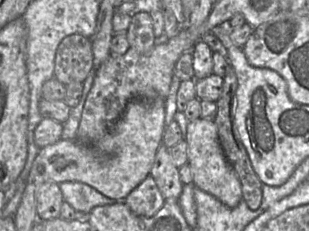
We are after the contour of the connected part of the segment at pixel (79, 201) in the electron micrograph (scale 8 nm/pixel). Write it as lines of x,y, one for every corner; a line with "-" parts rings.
61,182
59,187
64,201
77,211
89,213
97,206
111,205
117,202
117,200
109,198
81,182

